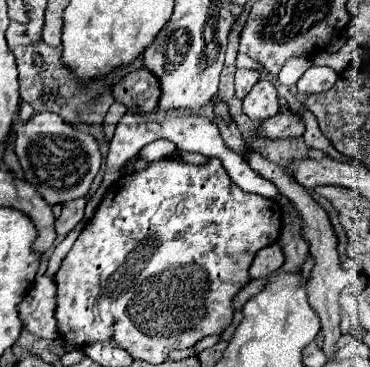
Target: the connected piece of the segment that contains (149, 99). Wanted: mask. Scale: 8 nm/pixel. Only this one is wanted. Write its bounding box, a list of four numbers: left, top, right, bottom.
[113,68,159,112]

